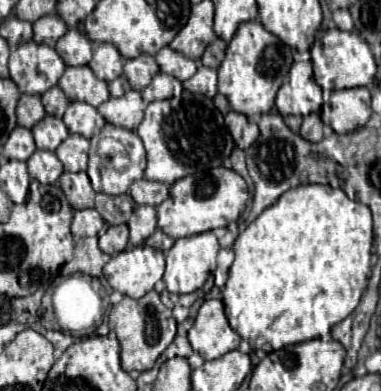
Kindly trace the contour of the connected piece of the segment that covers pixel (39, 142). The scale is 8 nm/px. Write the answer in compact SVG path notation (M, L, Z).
M46 115L40 123L36 123L32 127L32 133L34 133L36 147L46 151L56 151L56 147L68 137L68 129L64 121L52 115Z

